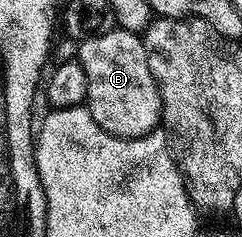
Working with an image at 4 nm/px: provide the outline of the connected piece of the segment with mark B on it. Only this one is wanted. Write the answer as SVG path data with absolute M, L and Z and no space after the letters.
M118 26L99 38L80 41L78 48L75 56L87 74L87 107L95 122L124 140L138 140L154 131L161 124L161 95L147 66L144 39Z

